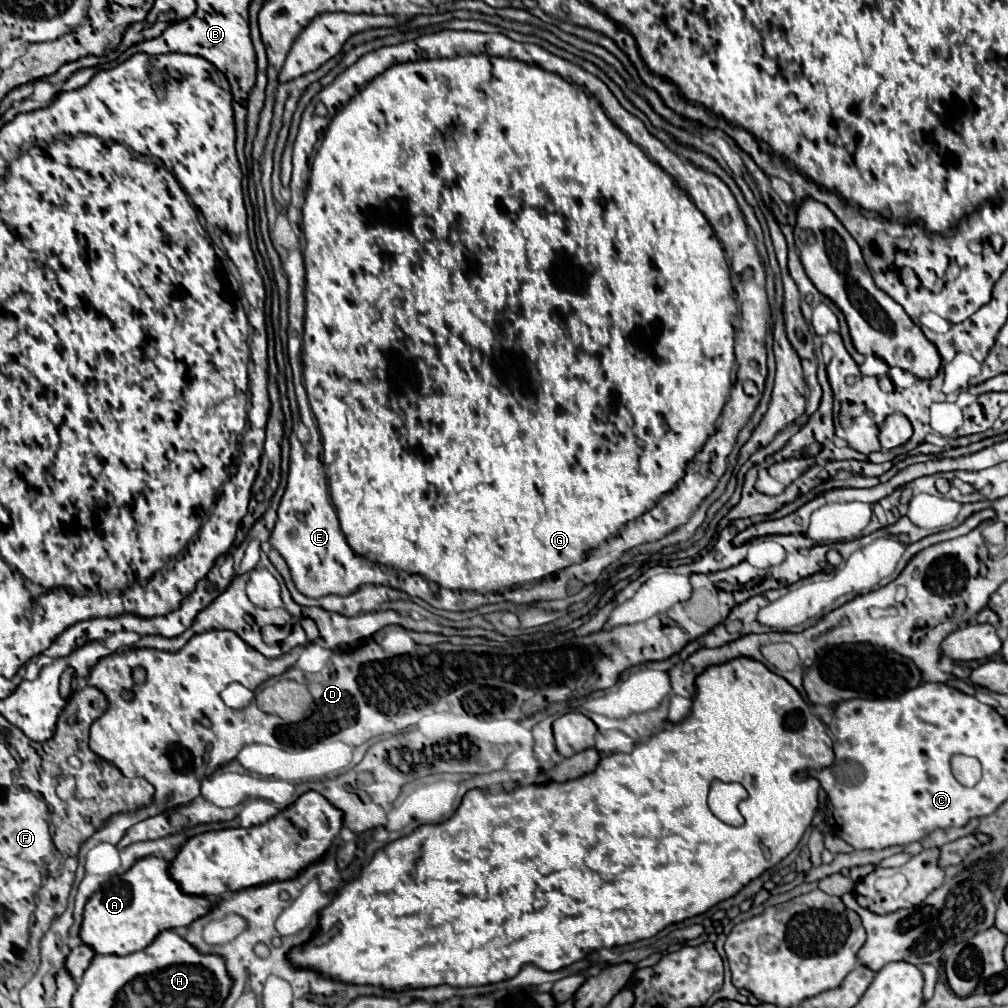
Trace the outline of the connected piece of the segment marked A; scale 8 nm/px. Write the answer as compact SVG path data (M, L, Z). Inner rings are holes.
M156 856L138 860L128 872L112 876L98 892L94 892L86 906L80 926L82 944L90 946L94 954L126 956L144 950L160 932L188 926L192 920L204 916L212 902L200 896L188 896L168 876L168 862Z

